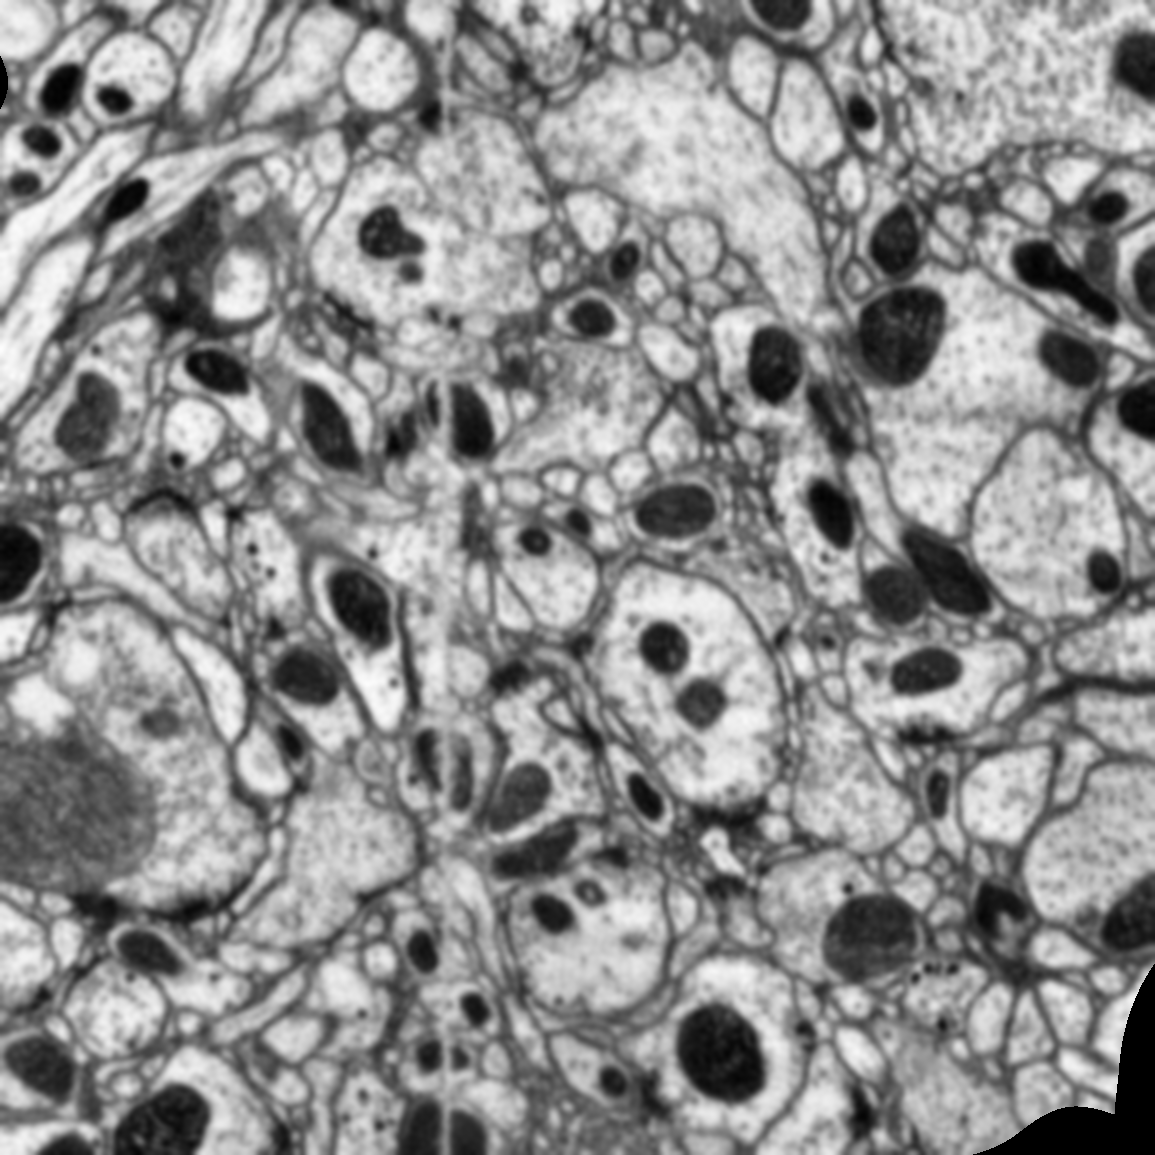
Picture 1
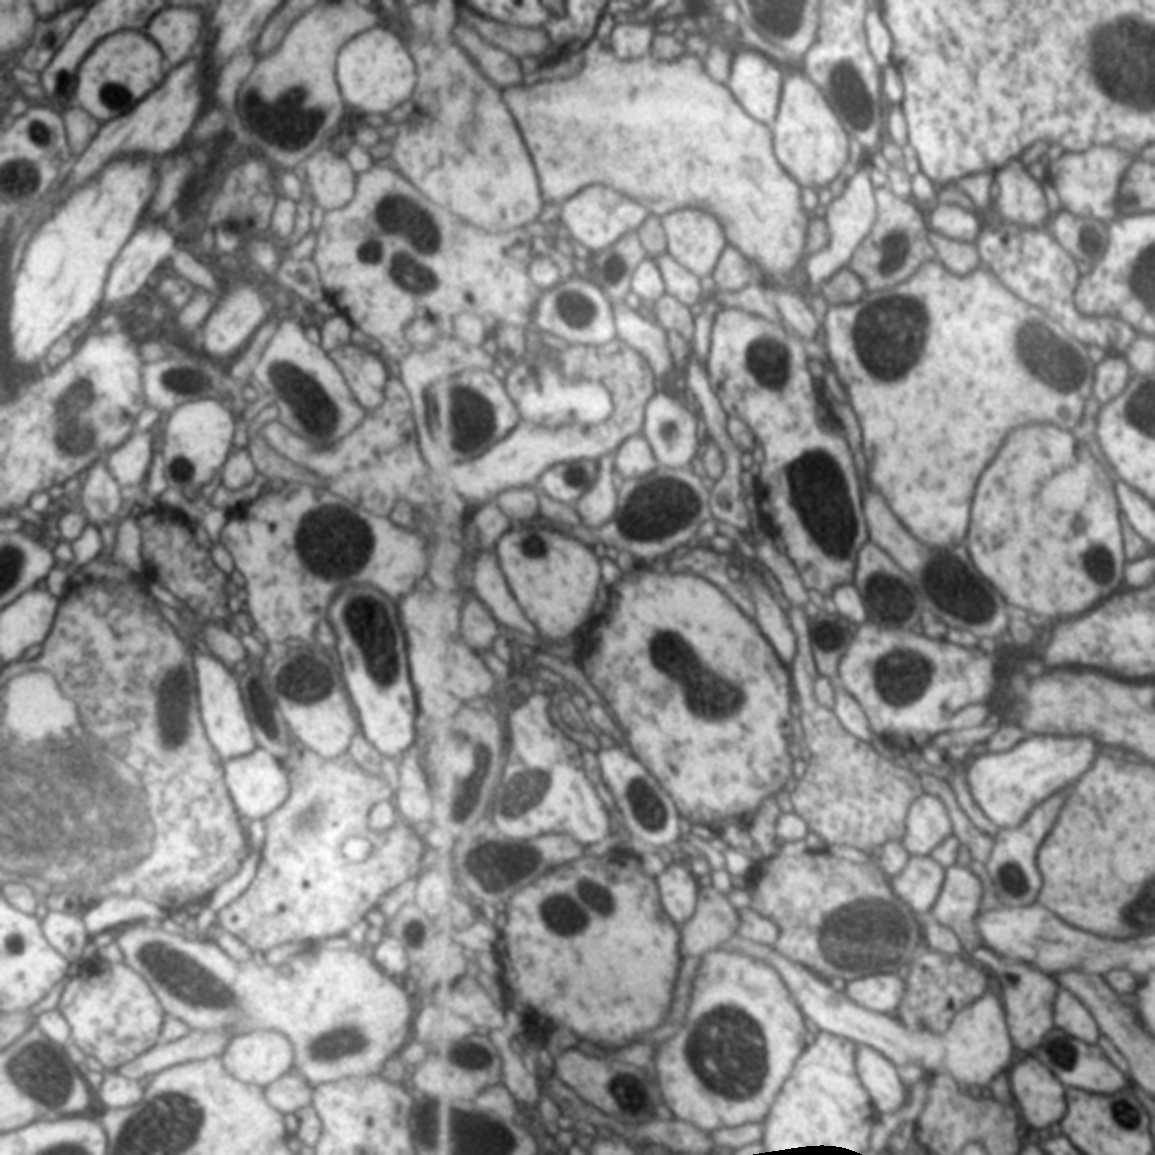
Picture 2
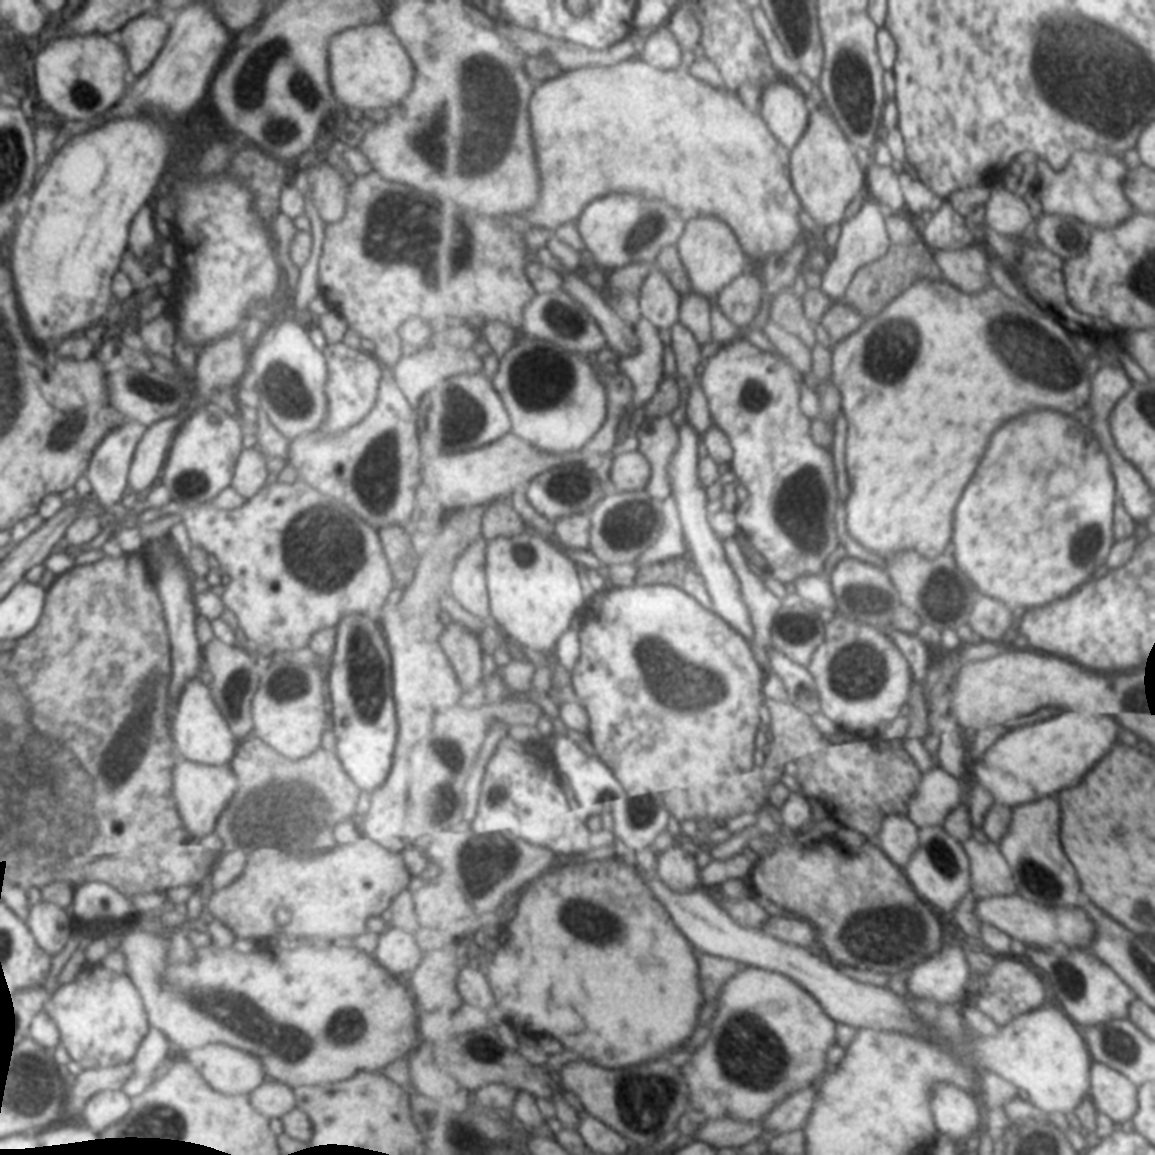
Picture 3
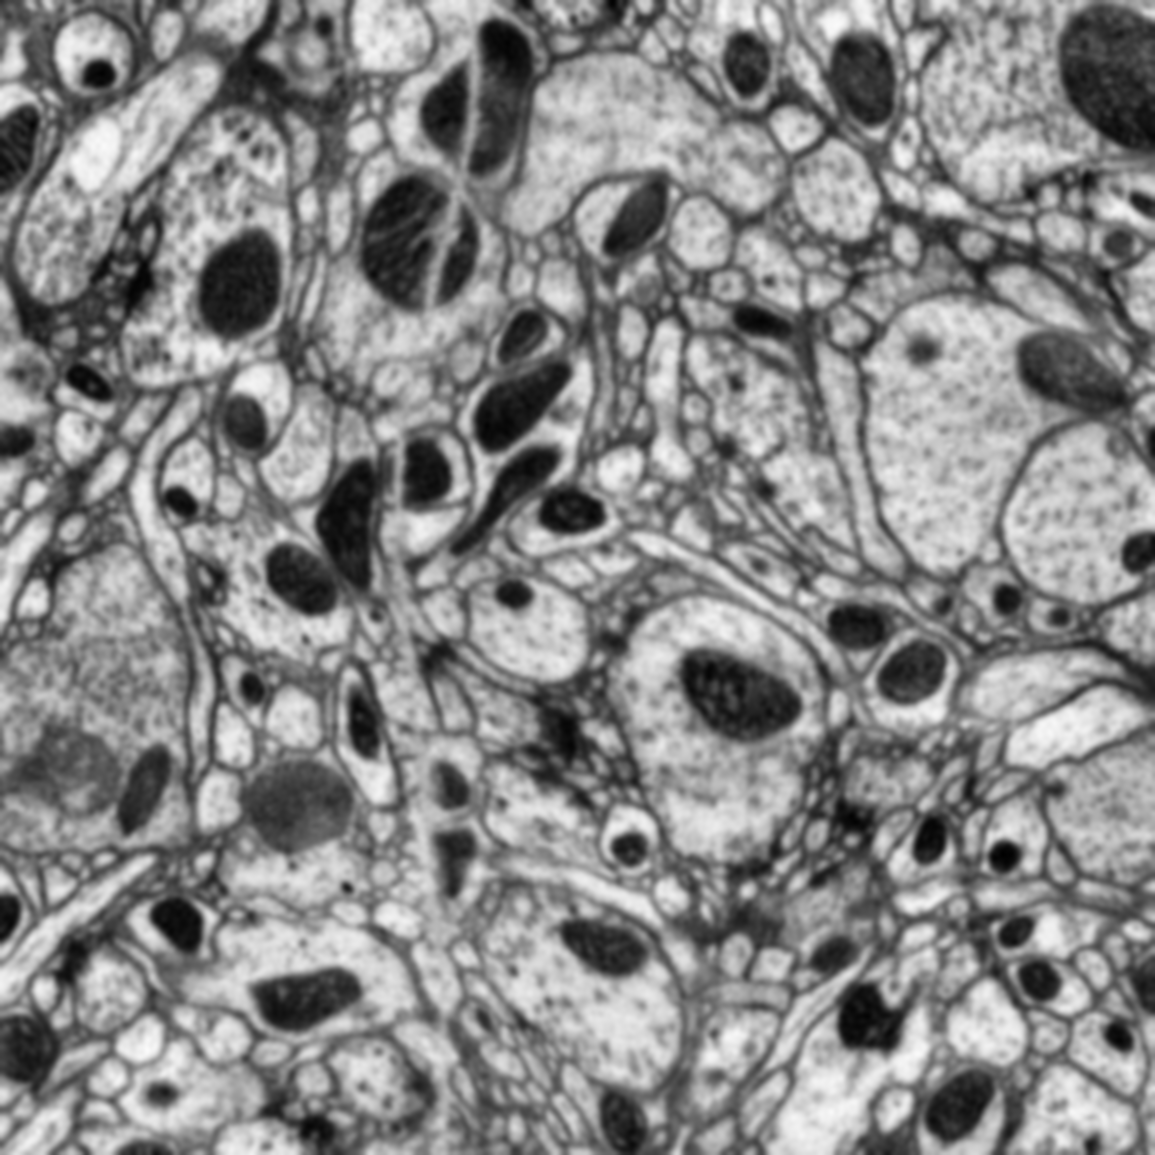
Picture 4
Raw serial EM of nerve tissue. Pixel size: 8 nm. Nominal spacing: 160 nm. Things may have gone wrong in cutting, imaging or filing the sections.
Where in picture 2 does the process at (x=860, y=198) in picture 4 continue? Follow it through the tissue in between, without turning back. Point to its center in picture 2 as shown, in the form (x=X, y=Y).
(x=812, y=144)

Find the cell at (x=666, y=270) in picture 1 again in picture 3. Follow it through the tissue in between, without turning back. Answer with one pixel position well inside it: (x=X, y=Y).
(x=695, y=311)

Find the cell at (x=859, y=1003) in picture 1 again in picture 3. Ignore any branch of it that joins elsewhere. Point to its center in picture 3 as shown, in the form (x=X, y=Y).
(x=942, y=981)

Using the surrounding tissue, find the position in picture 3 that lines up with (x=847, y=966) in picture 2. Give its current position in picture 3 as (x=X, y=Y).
(x=882, y=967)

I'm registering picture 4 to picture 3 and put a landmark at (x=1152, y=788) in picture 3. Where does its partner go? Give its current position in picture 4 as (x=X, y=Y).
(x=1154, y=764)

